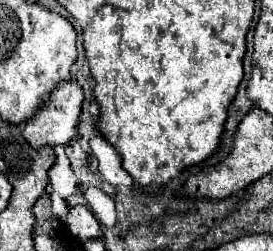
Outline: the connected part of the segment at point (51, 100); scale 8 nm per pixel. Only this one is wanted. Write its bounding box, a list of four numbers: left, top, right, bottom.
[22,79,84,149]

